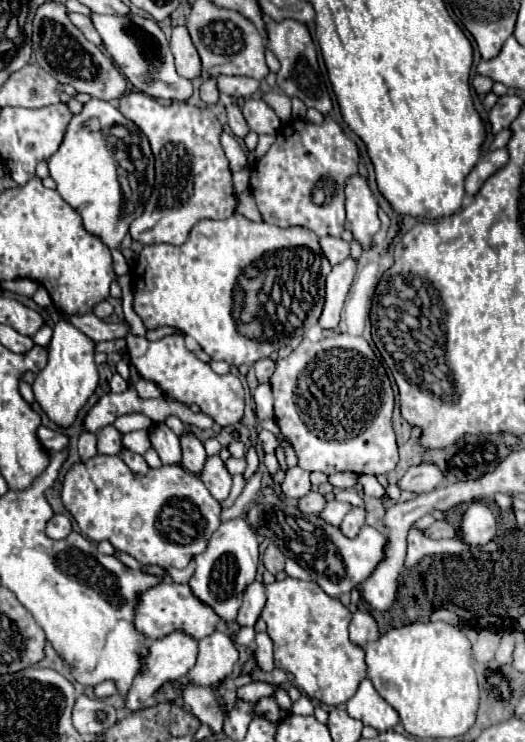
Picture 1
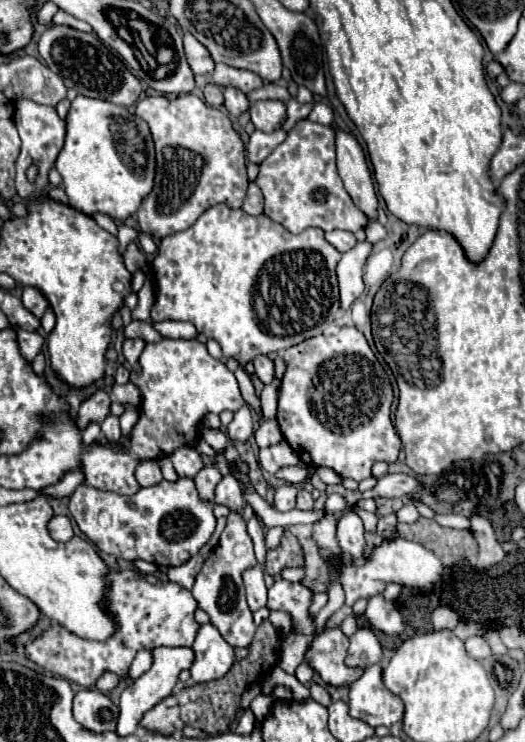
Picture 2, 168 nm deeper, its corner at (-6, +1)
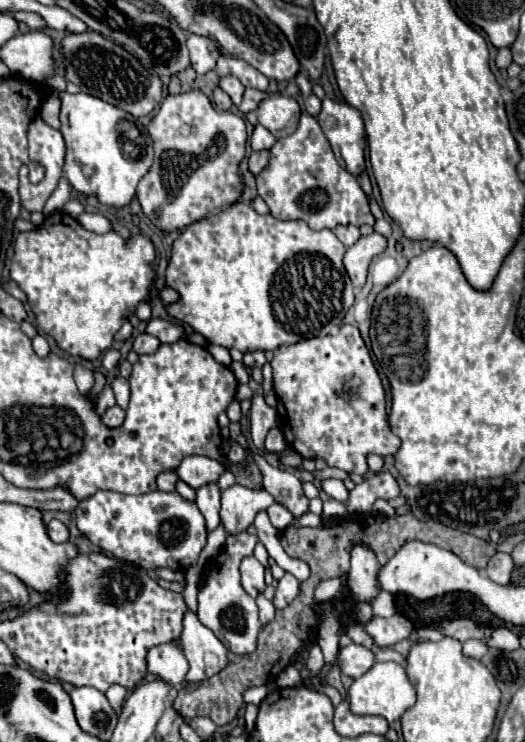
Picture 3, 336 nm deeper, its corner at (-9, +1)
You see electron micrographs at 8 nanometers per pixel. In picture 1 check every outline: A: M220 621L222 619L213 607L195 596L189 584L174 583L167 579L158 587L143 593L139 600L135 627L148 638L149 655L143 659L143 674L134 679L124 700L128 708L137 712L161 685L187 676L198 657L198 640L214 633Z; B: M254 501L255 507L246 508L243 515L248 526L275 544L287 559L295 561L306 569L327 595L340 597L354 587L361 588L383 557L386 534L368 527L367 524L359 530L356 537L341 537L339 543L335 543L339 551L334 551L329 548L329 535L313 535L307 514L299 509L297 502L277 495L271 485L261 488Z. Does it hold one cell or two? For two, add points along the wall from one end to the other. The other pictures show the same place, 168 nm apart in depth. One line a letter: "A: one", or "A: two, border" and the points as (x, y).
A: two, border (198, 639), (181, 628), (177, 628), (149, 641)
B: one

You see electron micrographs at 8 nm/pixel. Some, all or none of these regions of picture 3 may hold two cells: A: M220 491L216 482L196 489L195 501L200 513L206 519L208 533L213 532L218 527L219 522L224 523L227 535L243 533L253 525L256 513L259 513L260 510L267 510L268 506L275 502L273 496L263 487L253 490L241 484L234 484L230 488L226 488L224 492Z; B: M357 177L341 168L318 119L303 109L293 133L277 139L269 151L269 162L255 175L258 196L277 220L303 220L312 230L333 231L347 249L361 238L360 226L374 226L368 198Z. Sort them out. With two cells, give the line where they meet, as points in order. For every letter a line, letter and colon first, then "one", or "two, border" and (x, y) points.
A: two, border (221, 492), (218, 512), (221, 521)
B: two, border (358, 227), (353, 224), (340, 224), (332, 230)

